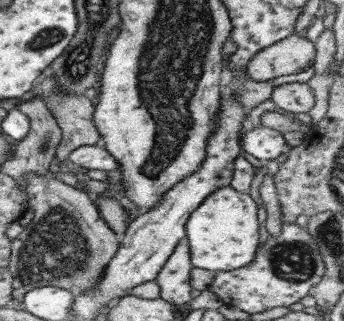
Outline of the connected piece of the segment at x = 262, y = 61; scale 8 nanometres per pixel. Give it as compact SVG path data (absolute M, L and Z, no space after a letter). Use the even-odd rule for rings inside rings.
M302 34L288 37L257 51L245 65L245 75L252 81L270 81L282 75L300 73L313 65L314 44Z

